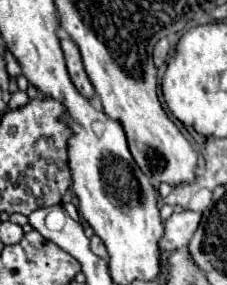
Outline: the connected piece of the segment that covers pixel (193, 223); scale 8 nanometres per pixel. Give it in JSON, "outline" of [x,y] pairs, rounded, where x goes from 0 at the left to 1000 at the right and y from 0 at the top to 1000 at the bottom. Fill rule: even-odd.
{"outline":[[[802,737],[758,751],[731,772],[731,814],[705,842],[705,870],[714,884],[767,884],[784,870],[828,863],[846,821],[863,814],[872,786],[881,786],[890,751],[881,744],[846,744],[846,737]]]}

